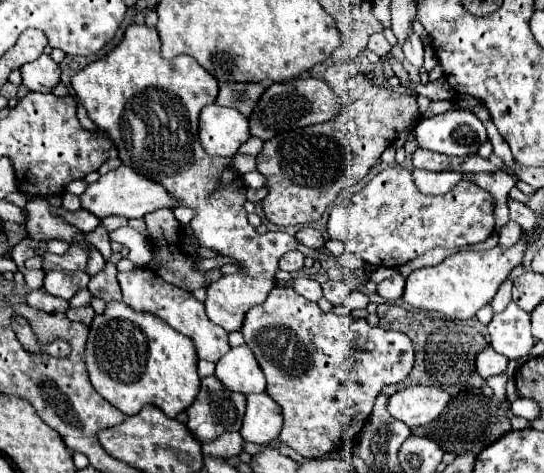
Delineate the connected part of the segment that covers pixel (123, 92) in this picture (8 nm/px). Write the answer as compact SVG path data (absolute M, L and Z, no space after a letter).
M131 24L125 30L123 40L103 58L87 64L83 70L79 70L71 84L77 92L79 100L83 102L89 118L95 122L99 130L105 130L111 140L117 146L119 158L123 164L131 166L139 174L163 184L171 190L175 198L181 200L181 206L189 206L197 210L197 216L189 222L193 236L199 240L199 246L215 248L223 252L223 256L235 258L237 264L243 268L239 274L225 274L217 282L213 282L207 288L207 316L211 322L223 326L227 332L239 332L245 320L245 314L249 308L263 304L269 290L275 286L275 272L279 258L297 248L295 236L277 230L267 232L267 236L261 236L255 232L255 228L247 222L247 212L243 208L245 202L245 186L241 176L233 170L233 162L229 158L215 158L209 156L199 142L197 124L199 124L199 112L203 106L213 104L217 98L217 80L203 70L191 56L177 56L173 60L163 60L159 54L161 40L155 28L149 28L145 24Z

